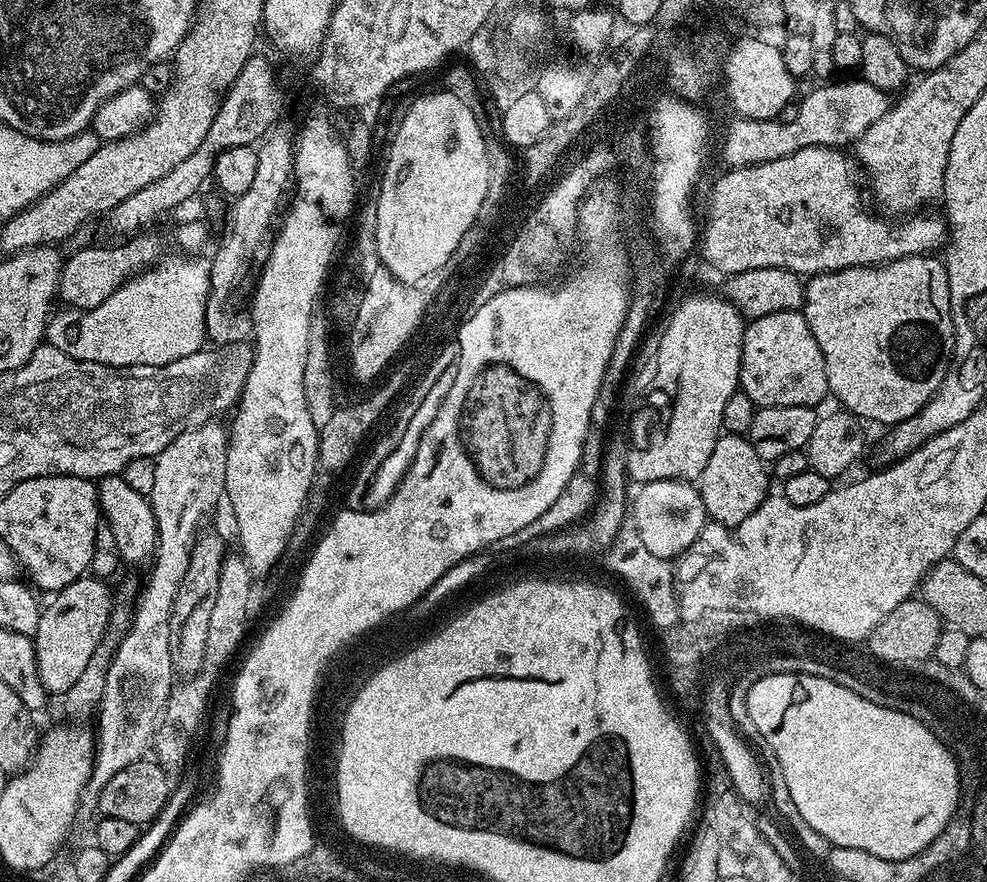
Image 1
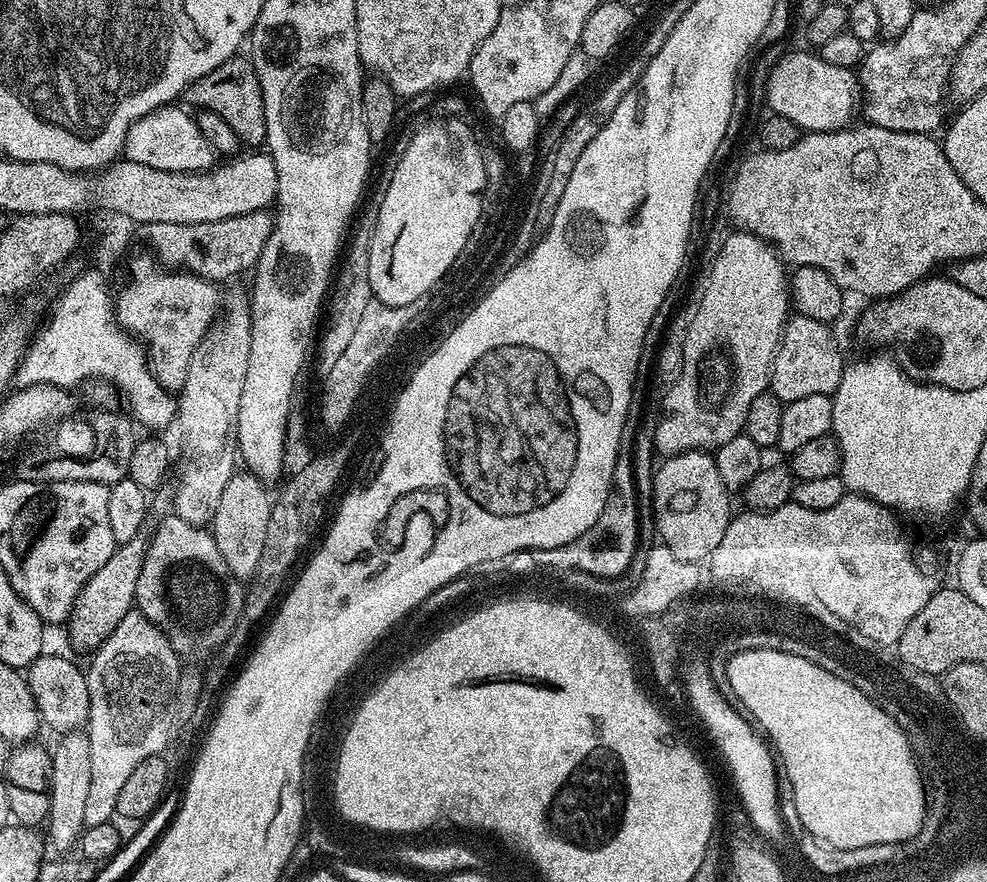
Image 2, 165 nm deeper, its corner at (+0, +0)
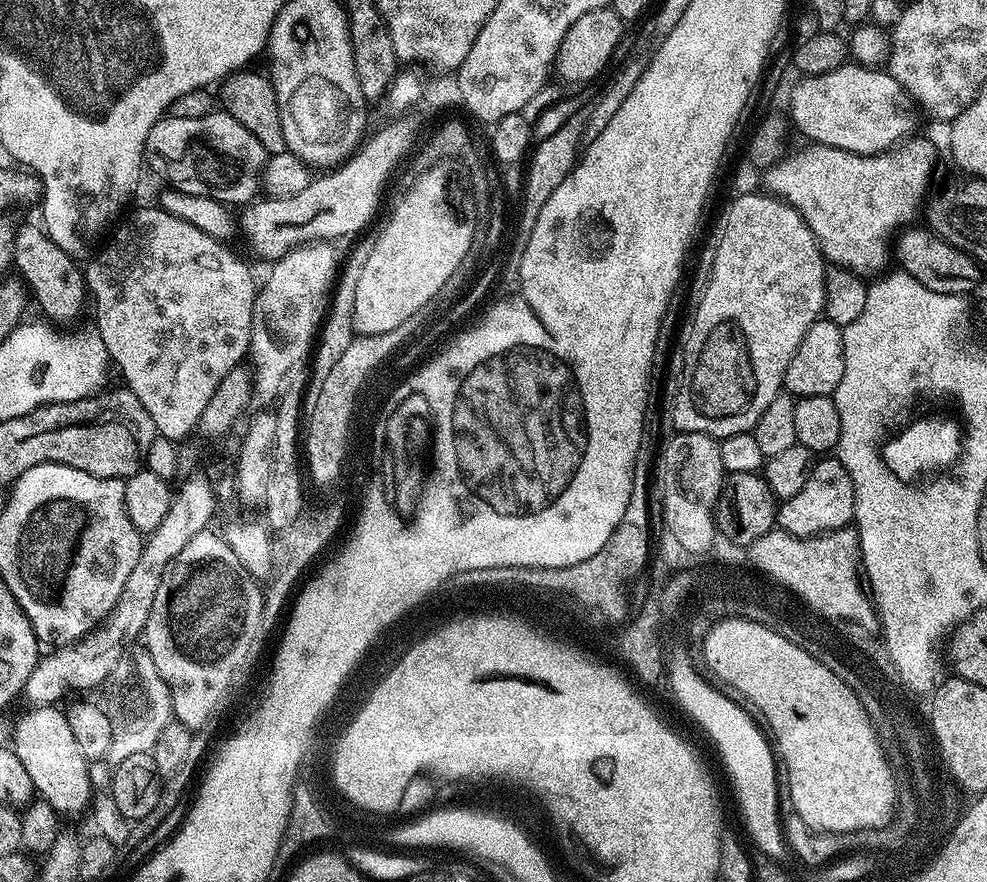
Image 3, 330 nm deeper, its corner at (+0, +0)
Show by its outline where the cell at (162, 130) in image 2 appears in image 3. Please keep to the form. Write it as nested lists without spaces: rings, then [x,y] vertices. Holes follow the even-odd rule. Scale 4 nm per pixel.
[[[223,110],[200,118],[165,115],[150,130],[144,147],[145,165],[168,183],[165,185],[191,196],[209,196],[225,206],[247,206],[257,199],[268,157],[255,136]]]

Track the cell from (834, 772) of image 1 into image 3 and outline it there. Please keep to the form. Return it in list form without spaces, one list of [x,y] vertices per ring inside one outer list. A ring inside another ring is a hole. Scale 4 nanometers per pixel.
[[[723,619],[715,624],[705,638],[704,652],[705,662],[708,664],[711,675],[739,689],[740,693],[749,698],[750,704],[758,707],[763,714],[766,714],[765,725],[771,739],[774,741],[775,751],[778,753],[779,759],[786,762],[793,809],[800,815],[806,827],[811,828],[814,832],[838,832],[841,834],[852,831],[868,832],[871,830],[867,826],[868,824],[880,824],[882,818],[888,817],[888,807],[894,812],[896,811],[896,800],[892,799],[892,784],[888,784],[888,768],[884,768],[885,750],[871,721],[868,720],[867,712],[863,708],[862,702],[852,692],[850,686],[830,669],[827,669],[818,658],[812,657],[806,650],[800,649],[798,645],[788,641],[786,637],[775,632],[774,629],[743,619]]]

